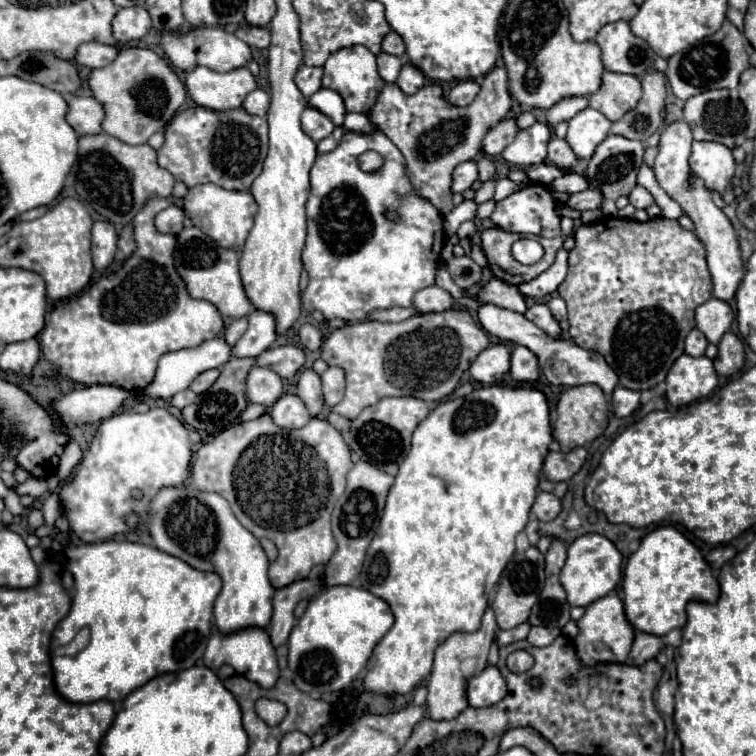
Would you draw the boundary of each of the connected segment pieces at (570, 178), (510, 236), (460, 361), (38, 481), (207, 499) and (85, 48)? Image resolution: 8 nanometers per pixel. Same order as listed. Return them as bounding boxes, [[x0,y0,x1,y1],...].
[[550,172,588,194],[482,228,564,286],[322,310,490,420],[16,476,48,498],[148,486,274,632],[74,42,118,70]]

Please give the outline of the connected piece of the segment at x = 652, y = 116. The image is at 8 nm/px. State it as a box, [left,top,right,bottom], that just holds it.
[610,72,666,140]

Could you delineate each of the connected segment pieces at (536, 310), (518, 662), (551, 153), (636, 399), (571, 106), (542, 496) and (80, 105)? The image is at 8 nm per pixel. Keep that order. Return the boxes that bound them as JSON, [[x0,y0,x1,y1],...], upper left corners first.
[[524,304,560,338],[506,650,530,672],[548,136,578,170],[612,386,640,418],[544,96,588,126],[532,492,562,520],[66,96,104,136]]

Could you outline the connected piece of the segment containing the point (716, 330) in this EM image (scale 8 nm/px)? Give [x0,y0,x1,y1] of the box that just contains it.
[696,298,734,344]

